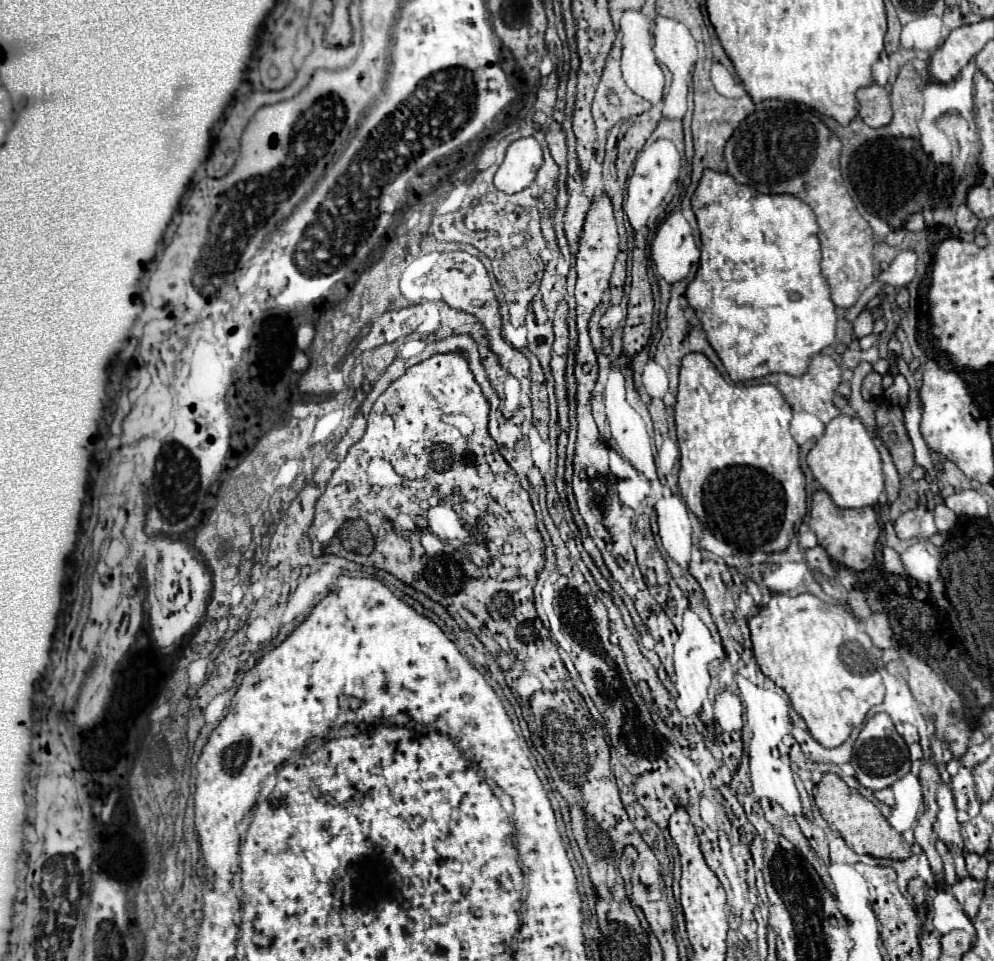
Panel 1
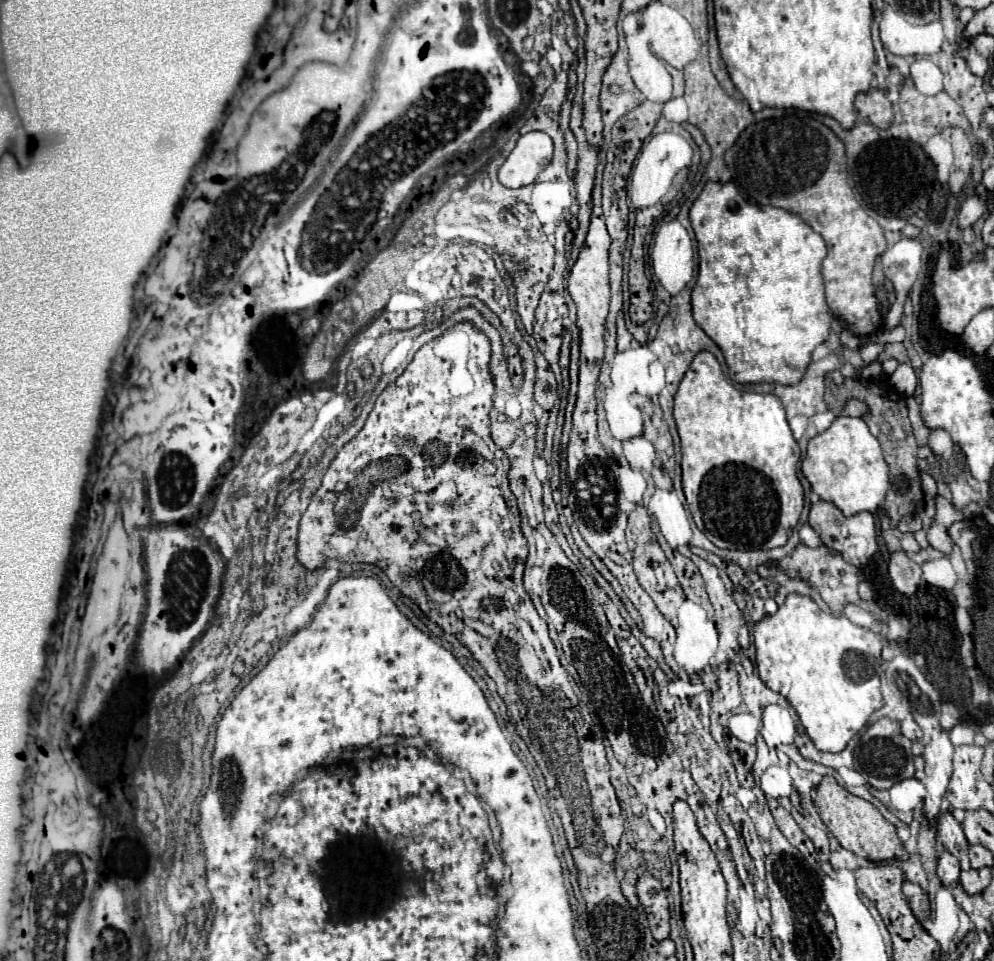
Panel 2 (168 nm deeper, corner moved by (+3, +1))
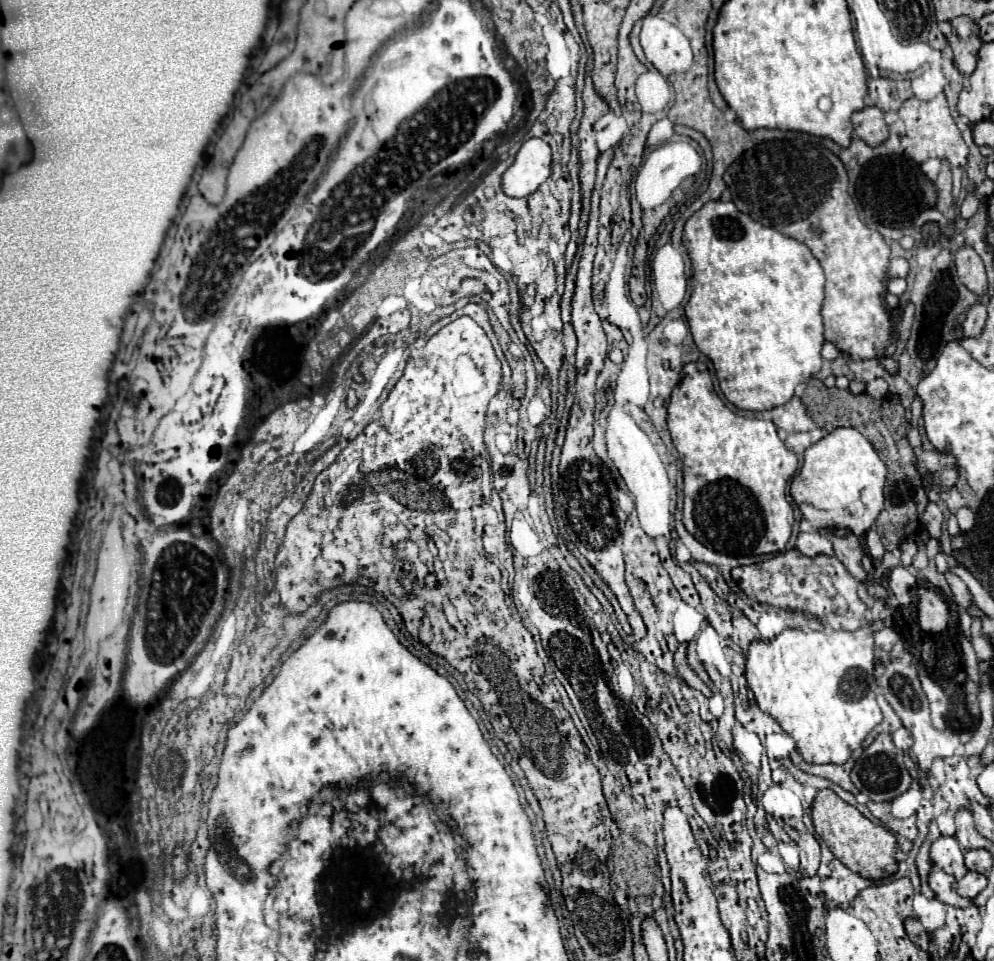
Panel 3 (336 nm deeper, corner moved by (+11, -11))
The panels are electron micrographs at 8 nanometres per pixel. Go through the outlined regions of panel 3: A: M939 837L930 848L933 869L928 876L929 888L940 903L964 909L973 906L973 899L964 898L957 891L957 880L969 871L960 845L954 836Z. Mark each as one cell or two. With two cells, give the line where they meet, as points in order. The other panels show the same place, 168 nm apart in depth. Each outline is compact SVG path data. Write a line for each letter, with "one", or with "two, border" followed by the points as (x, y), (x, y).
A: two, border (933, 867), (937, 866), (943, 869), (956, 881)

